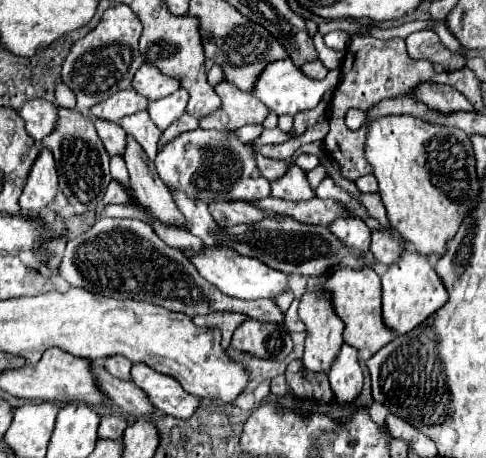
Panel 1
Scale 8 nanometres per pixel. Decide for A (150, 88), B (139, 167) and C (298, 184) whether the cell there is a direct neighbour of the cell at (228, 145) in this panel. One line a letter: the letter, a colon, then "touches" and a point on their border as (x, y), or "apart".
A: apart
B: touches (160, 178)
C: touches (270, 189)

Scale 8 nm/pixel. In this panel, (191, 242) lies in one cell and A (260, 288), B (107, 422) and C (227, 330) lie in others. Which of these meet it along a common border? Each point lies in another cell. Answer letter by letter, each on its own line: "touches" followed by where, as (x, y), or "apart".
A: touches (193, 251)
B: apart
C: apart

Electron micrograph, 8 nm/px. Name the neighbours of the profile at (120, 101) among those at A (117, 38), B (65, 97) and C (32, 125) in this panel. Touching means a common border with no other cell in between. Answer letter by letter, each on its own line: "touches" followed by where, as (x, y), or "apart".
A: touches (110, 96)
B: apart
C: apart

